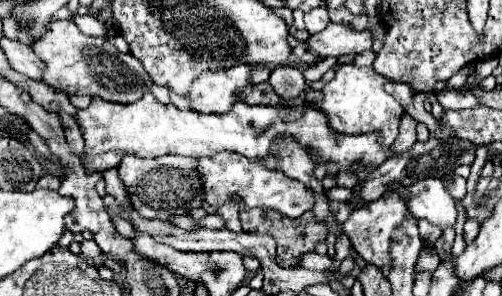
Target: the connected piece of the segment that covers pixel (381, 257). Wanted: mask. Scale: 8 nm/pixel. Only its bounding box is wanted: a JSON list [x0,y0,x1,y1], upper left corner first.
[342,191,406,267]

